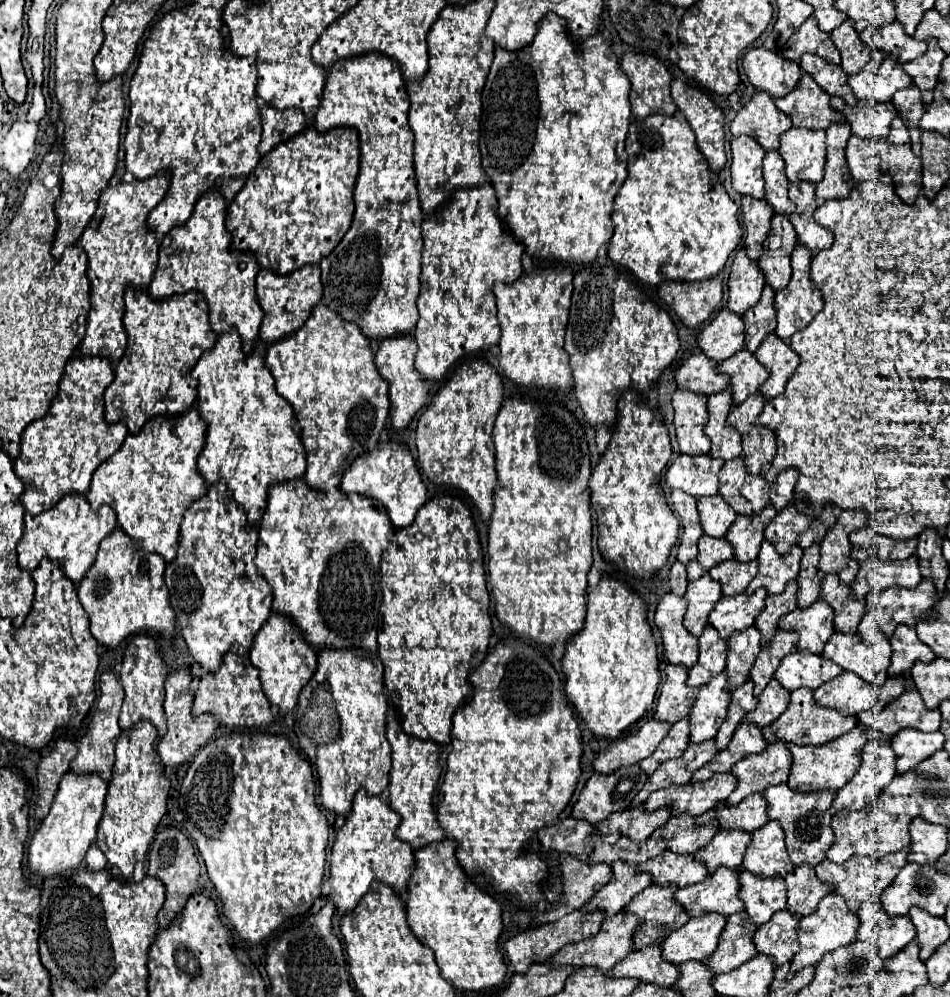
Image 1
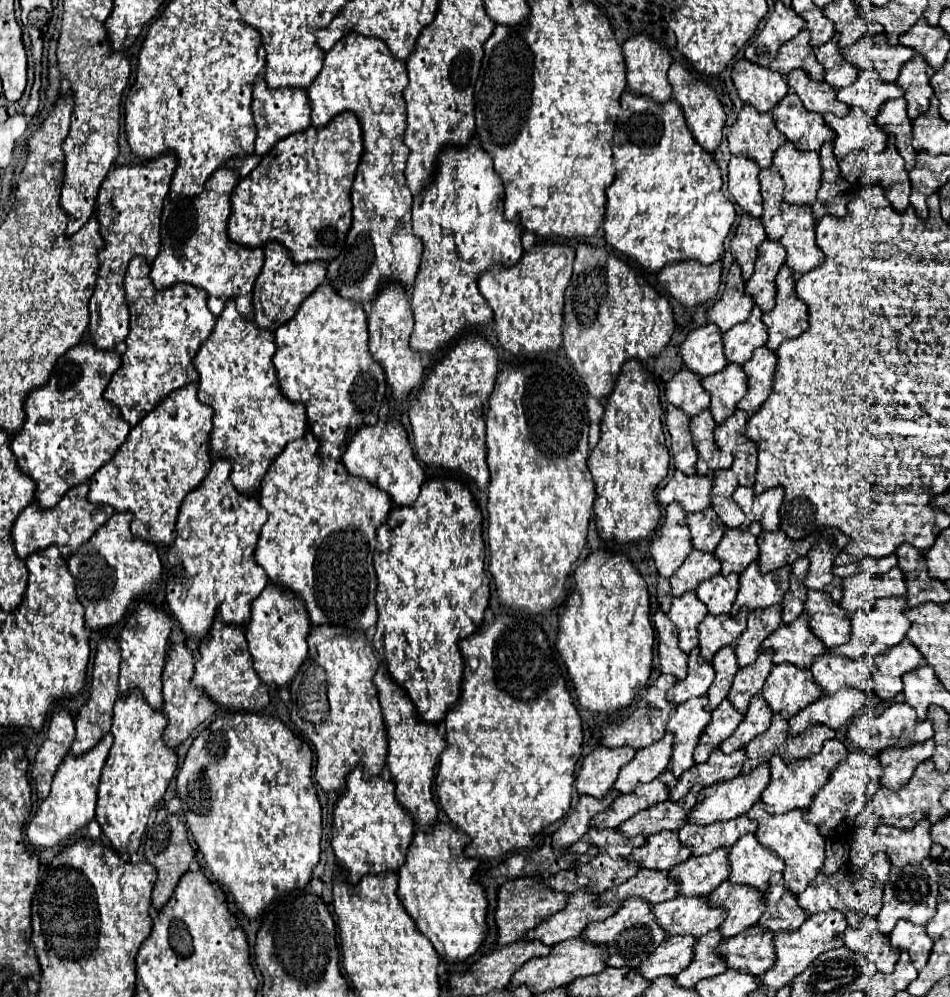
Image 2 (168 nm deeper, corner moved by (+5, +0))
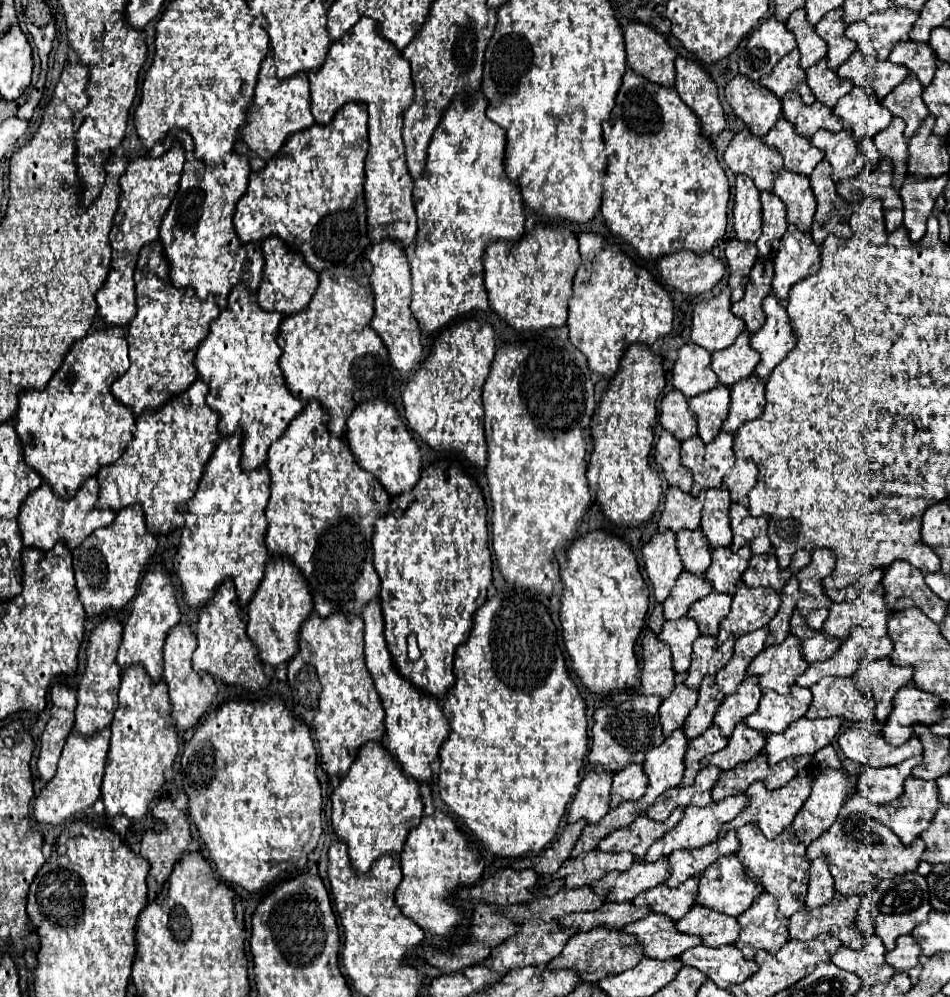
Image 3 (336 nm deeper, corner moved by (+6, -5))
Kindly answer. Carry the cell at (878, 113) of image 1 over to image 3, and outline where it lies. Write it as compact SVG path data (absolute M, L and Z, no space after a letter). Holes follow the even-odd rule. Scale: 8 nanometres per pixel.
M848 129L838 133L816 131L816 135L812 135L812 145L826 153L826 159L832 165L834 181L856 177L866 165L866 155L860 153L860 145L852 139L852 131Z

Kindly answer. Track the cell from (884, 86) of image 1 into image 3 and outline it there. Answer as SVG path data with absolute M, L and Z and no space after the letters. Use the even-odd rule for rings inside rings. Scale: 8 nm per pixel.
M854 87L834 107L834 113L852 129L854 139L862 141L874 137L890 125L892 113L882 105L876 95L866 93L862 87Z

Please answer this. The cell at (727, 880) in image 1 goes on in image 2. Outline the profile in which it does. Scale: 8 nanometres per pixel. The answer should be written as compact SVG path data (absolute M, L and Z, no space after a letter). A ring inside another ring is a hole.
M673 898L669 902L661 902L657 906L651 906L651 912L655 914L657 924L665 930L665 936L695 936L701 938L711 930L717 930L721 926L721 910L709 910L705 906L705 898Z

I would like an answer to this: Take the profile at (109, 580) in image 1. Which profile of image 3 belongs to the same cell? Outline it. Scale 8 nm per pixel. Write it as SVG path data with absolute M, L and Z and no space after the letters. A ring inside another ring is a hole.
M140 505L124 507L116 513L112 525L96 529L86 541L72 551L72 567L76 573L76 587L88 617L106 611L122 611L136 595L144 569L156 551L156 537L146 531Z

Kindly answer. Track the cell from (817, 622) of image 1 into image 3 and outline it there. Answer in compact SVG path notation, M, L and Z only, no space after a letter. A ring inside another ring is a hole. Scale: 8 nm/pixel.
M788 635L780 645L768 645L748 665L748 675L760 677L760 689L774 689L780 695L788 695L790 685L798 675L808 669L808 663L800 659L800 641L796 635Z

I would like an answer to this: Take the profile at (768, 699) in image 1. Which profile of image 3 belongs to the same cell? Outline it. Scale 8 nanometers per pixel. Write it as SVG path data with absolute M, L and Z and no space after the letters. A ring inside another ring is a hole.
M744 721L736 725L736 731L728 737L728 745L712 755L706 755L702 759L702 765L718 765L724 771L736 767L742 761L752 759L756 753L762 751L766 741L766 735L760 735L758 731L752 731L750 727L744 727Z

